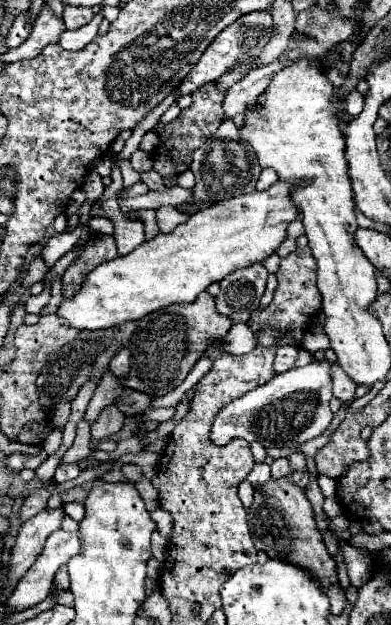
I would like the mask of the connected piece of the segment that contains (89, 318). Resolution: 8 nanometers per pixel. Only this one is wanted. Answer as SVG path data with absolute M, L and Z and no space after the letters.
M275 181L267 191L253 191L193 213L173 233L159 233L133 253L93 269L73 299L63 299L57 315L79 331L107 329L145 317L173 303L193 303L211 283L229 273L263 263L287 239L287 225L299 217L291 199L297 181Z

